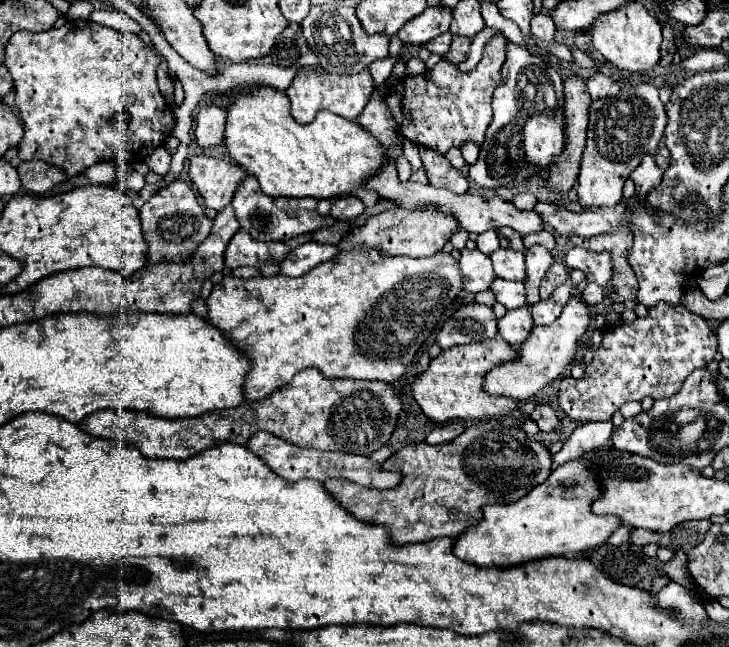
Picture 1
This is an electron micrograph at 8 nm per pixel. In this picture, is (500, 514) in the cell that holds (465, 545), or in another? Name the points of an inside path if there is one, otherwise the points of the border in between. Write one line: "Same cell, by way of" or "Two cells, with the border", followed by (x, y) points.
Same cell, by way of (487, 525), (491, 519)

